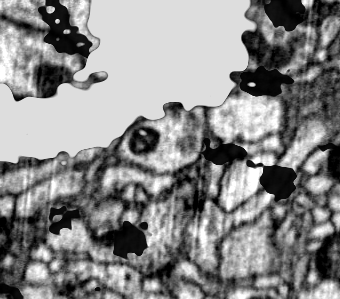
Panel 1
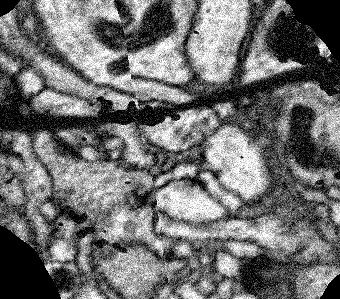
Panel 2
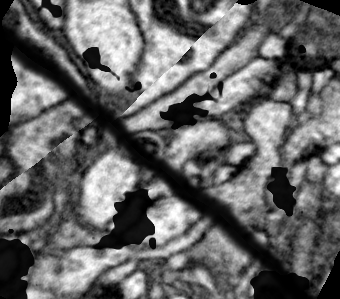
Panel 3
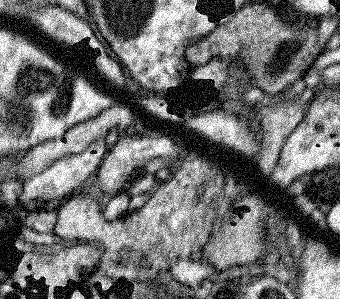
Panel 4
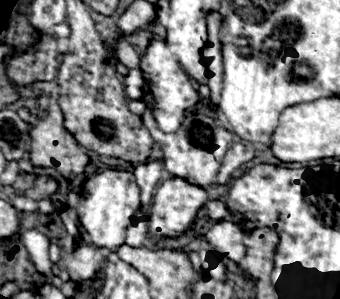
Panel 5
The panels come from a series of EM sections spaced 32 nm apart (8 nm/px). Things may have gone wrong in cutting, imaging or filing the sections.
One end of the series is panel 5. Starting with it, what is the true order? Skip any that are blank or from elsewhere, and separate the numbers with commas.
5, 4, 3, 2, 1

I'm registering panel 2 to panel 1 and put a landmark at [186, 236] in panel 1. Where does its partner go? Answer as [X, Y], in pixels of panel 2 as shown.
[109, 209]

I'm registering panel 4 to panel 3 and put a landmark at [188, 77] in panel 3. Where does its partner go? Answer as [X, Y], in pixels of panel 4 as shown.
[76, 124]

